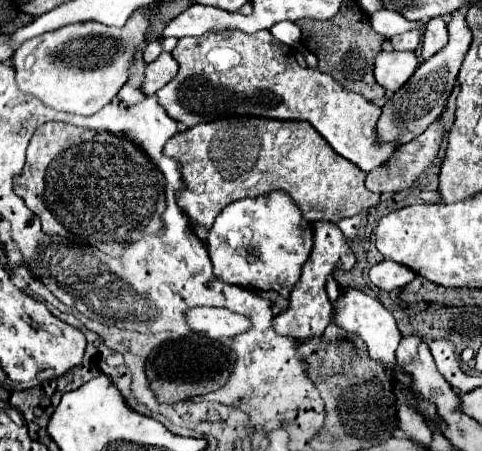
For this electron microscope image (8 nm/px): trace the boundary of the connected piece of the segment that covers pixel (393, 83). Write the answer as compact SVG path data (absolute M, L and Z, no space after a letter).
M396 50L380 52L376 56L374 76L382 88L396 92L408 82L408 78L416 72L416 68L418 68L418 58L414 52L396 52Z

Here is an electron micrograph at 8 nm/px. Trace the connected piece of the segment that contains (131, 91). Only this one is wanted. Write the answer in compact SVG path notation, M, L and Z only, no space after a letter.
M124 84L122 90L118 92L118 98L120 98L120 102L124 102L126 106L132 106L132 104L144 100L144 92L142 92L140 88L134 88L134 86L130 86L130 84Z

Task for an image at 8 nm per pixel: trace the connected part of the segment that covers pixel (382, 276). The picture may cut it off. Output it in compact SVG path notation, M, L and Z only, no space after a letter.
M384 260L369 270L371 282L386 292L391 292L396 288L403 288L415 276L416 274L412 270L408 270L406 266L398 266L392 260Z

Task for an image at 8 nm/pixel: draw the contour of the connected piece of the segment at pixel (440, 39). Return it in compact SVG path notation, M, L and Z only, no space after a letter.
M432 18L426 24L424 30L424 42L422 42L422 58L428 60L432 58L438 50L442 50L448 42L448 30L446 22L442 18Z

